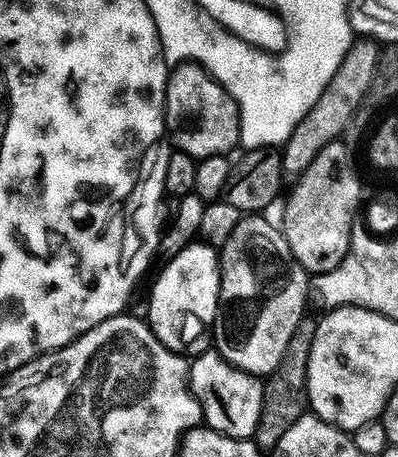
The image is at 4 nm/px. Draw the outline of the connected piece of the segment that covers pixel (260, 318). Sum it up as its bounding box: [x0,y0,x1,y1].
[213,216,309,376]

